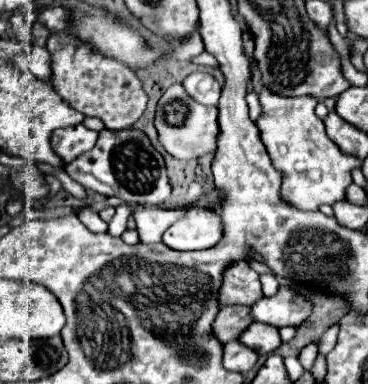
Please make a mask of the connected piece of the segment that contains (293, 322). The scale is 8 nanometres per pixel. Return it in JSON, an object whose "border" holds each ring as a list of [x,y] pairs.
{"border":[[[279,288],[271,298],[261,298],[251,306],[253,322],[263,322],[271,326],[297,326],[309,316],[311,304],[291,288]]]}

